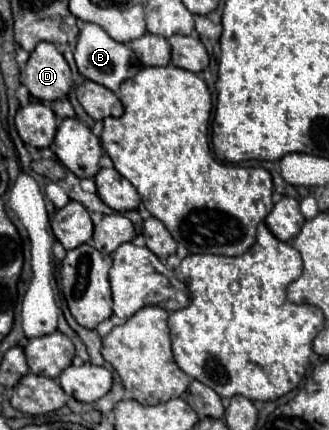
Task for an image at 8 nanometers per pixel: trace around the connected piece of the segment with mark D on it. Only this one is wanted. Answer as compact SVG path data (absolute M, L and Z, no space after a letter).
M51 42L37 44L23 70L21 82L27 86L31 96L43 102L63 98L73 86L69 64Z

